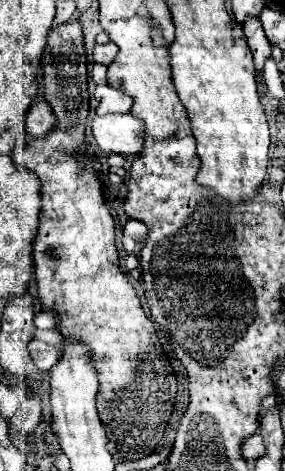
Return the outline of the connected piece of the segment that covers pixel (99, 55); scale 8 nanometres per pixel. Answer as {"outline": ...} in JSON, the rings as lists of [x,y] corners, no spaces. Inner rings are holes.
{"outline":[[[116,43],[96,45],[96,47],[94,47],[94,61],[104,63],[104,65],[110,65],[110,63],[114,61],[116,53],[118,53],[118,45],[116,45]]]}

